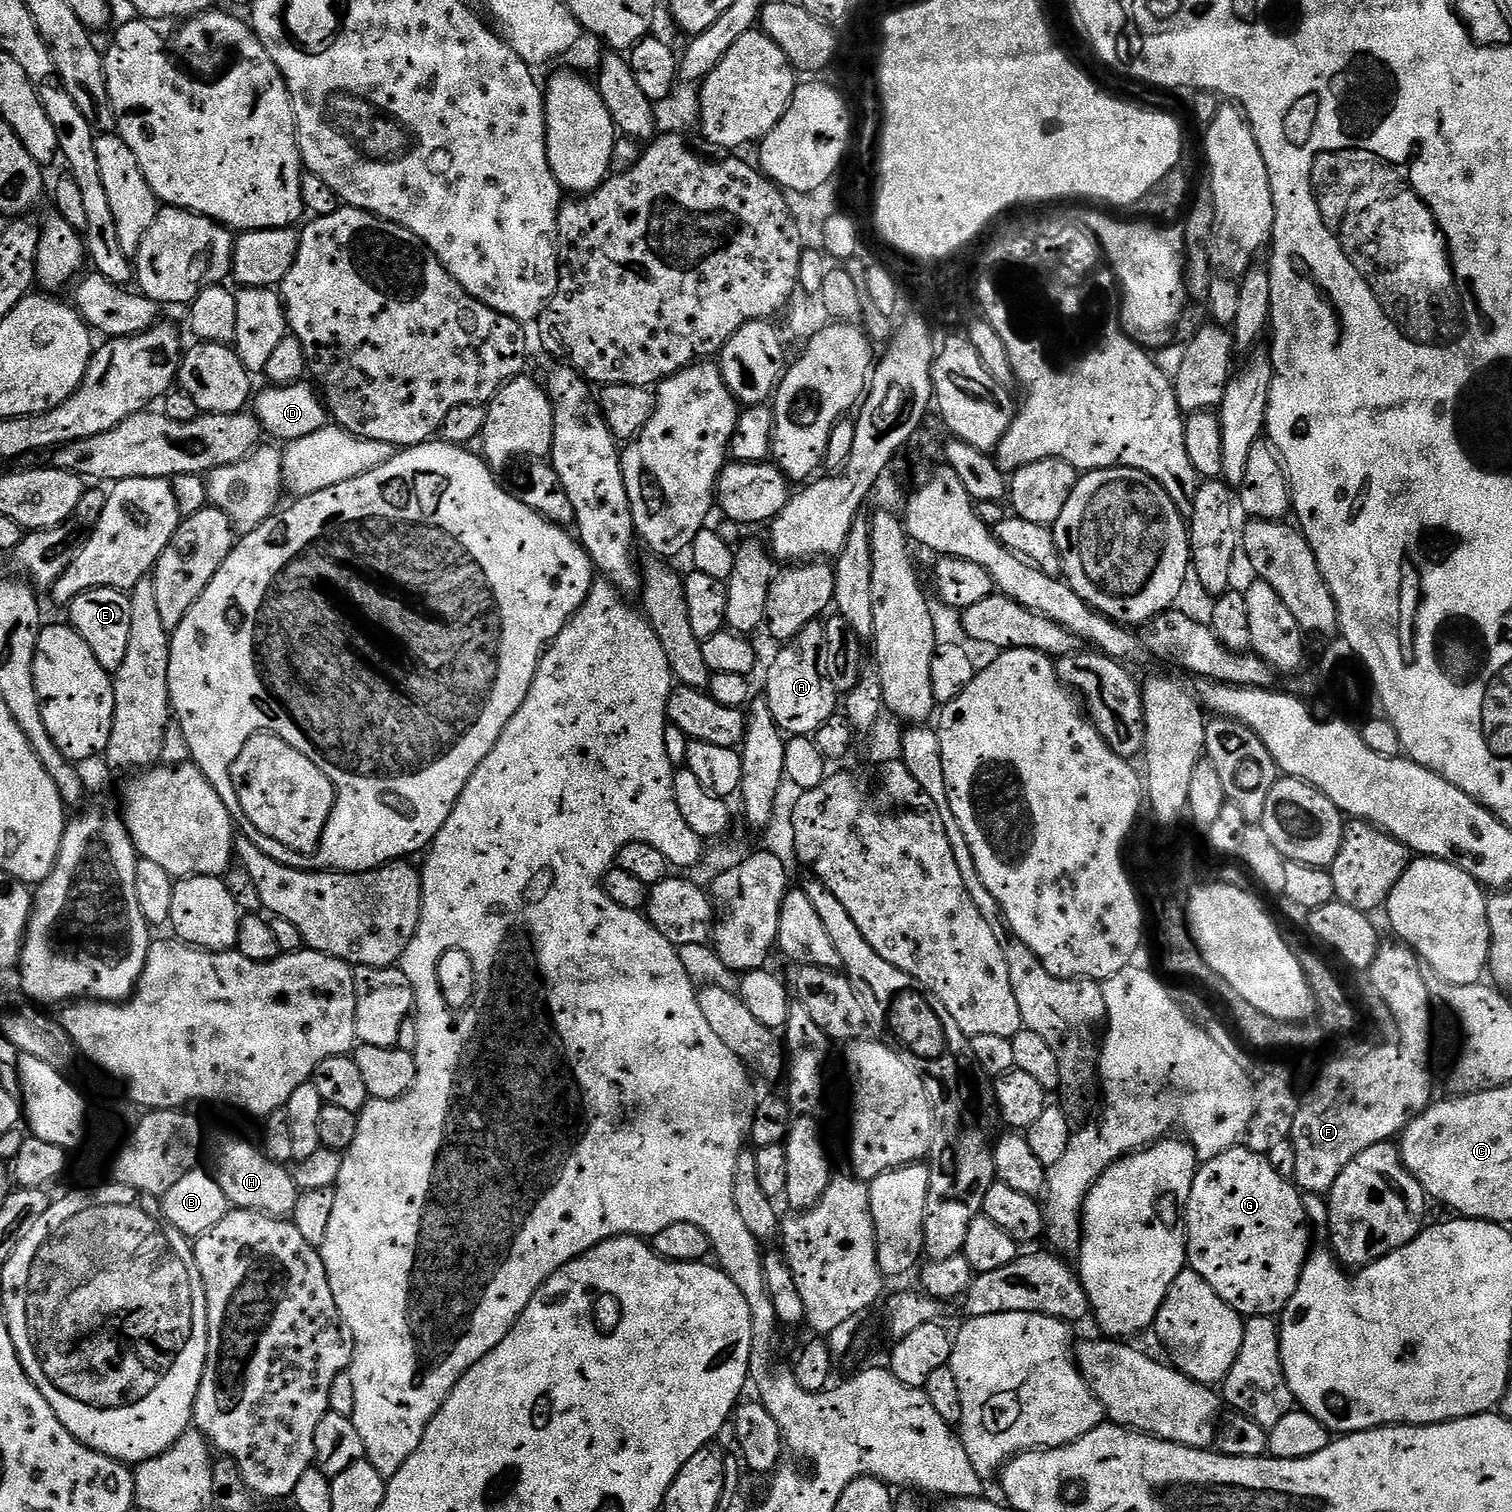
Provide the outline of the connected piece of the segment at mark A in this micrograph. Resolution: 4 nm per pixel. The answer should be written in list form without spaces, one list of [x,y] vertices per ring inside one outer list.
[[[817,622],[808,624],[792,640],[783,645],[784,648],[772,660],[768,668],[768,709],[774,718],[774,722],[780,727],[781,732],[789,737],[807,736],[811,737],[838,712],[838,693],[834,682],[828,680],[828,674],[824,666],[824,630],[825,625]]]

